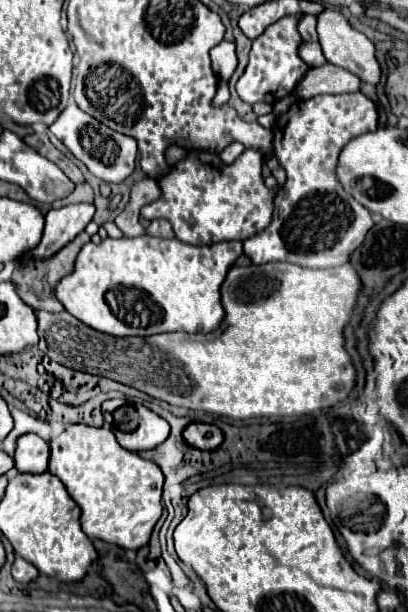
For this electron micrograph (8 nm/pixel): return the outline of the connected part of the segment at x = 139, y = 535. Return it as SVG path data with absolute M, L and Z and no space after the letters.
M69 425L59 437L51 439L49 445L51 445L49 471L65 483L69 495L81 507L81 527L85 535L91 539L93 537L103 539L123 549L145 547L163 511L161 509L161 491L163 491L161 469L155 463L141 459L137 453L123 449L111 431L89 427L89 425Z

